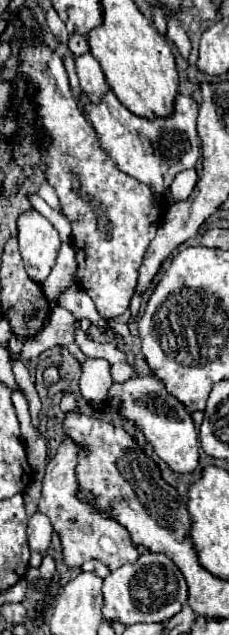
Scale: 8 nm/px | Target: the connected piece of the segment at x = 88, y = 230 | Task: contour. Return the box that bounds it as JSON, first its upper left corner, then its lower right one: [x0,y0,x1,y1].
[18,46,162,318]

